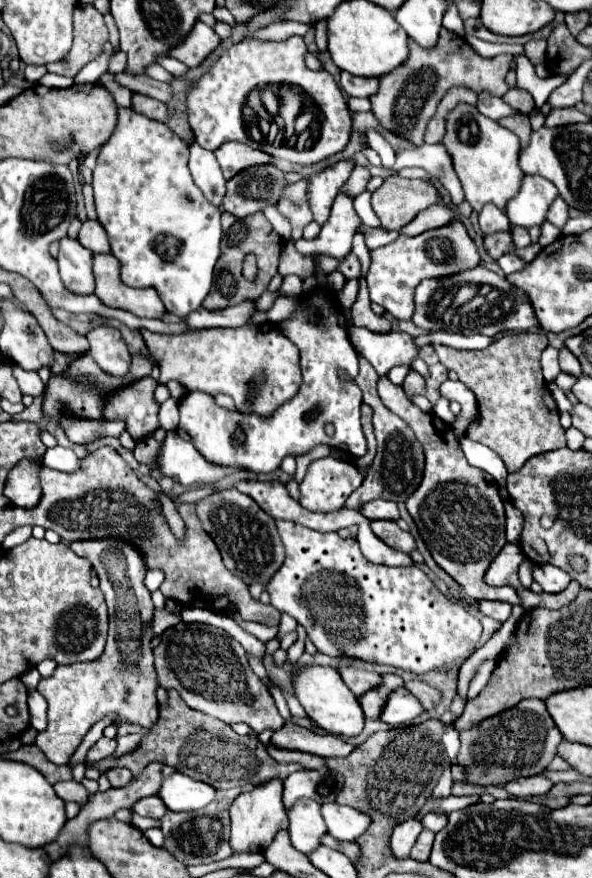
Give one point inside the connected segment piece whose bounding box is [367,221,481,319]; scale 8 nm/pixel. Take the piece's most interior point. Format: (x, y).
(396, 268)

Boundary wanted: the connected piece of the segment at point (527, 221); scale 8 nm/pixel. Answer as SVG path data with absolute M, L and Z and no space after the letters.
M525 175L519 193L507 203L505 213L511 225L533 227L545 223L545 213L559 195L555 185L537 175Z

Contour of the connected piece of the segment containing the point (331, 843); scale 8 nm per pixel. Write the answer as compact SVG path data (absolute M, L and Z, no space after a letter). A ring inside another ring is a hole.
M323 835L323 837L321 837L321 843L327 845L327 847L331 847L331 849L341 851L341 853L347 855L351 861L357 861L357 859L359 859L359 845L353 843L353 841L339 841L339 839L331 837L331 835Z

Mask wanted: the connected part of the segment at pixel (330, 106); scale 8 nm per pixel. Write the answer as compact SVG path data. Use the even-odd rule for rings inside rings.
M291 37L281 43L259 43L259 41L241 41L231 45L221 57L213 63L209 71L205 71L199 81L191 85L187 91L187 119L195 133L195 141L209 151L215 151L219 145L227 141L247 143L277 159L287 159L295 165L315 165L335 153L341 153L349 143L351 133L351 117L345 105L345 99L327 71L311 71L307 69L303 57L307 53L303 37ZM265 85L293 85L303 89L303 109L295 119L293 127L283 129L283 139L279 135L277 143L255 141L245 127L243 107L247 103L247 95L253 89L263 89Z

